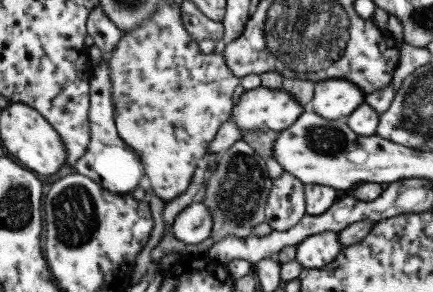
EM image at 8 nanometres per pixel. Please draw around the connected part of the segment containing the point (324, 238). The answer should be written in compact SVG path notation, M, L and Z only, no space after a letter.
M328 230L309 236L297 244L295 260L304 268L321 268L331 263L342 248L338 233Z

